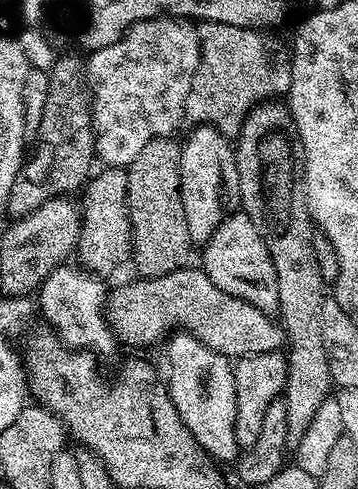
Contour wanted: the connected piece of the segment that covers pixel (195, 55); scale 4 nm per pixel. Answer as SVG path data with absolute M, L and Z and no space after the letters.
M178 17L146 19L143 23L134 24L134 26L122 36L120 41L116 41L116 45L108 45L108 49L89 52L87 59L90 60L85 60L84 74L86 77L86 85L90 89L90 114L94 117L94 150L97 158L101 160L105 166L129 168L130 163L136 161L136 157L140 157L140 149L144 149L144 145L148 145L148 141L164 139L175 134L173 131L176 130L181 123L184 123L188 89L192 89L192 77L196 73L198 60L201 58L202 49L198 46L197 30L195 30L189 22L183 21Z

